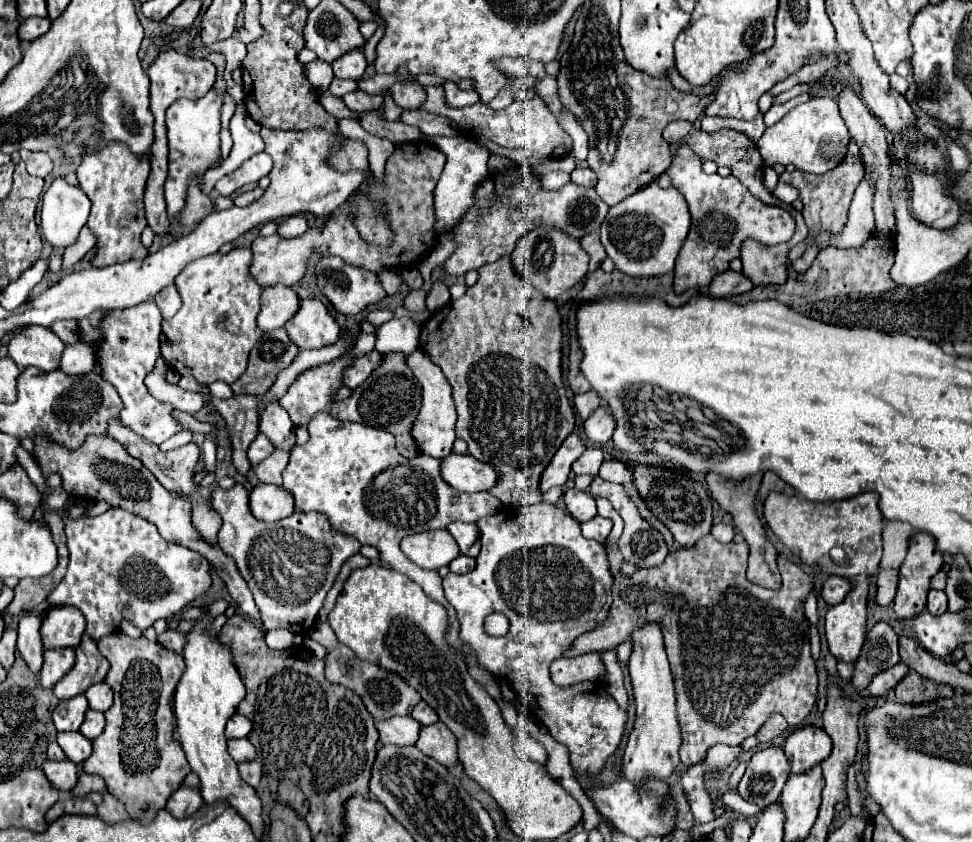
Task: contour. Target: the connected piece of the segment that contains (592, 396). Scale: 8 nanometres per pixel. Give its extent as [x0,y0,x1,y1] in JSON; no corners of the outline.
[575,391,601,419]

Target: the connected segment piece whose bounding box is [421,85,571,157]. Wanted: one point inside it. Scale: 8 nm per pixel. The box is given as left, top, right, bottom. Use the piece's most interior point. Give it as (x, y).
(529, 124)

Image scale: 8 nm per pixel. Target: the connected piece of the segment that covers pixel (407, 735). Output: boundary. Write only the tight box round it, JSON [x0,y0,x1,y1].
[377,715,421,745]

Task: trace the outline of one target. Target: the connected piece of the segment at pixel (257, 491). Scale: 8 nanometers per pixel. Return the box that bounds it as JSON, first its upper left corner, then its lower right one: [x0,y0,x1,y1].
[251,485,295,521]

